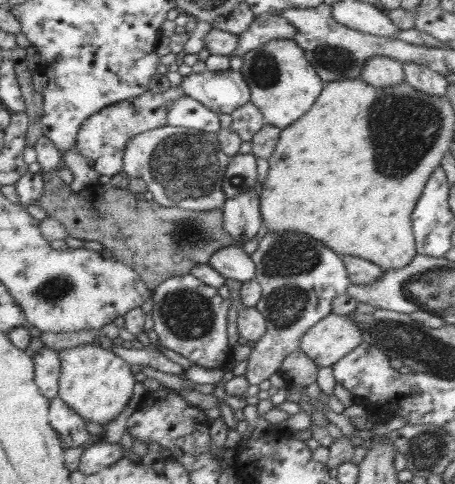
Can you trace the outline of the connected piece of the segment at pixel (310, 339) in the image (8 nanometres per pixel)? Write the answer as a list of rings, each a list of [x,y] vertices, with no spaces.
[[[331,312],[324,319],[318,321],[302,337],[299,349],[306,354],[319,368],[333,366],[339,359],[352,352],[358,345],[364,342],[362,340],[362,330],[359,325],[353,322],[350,314],[338,315]]]

